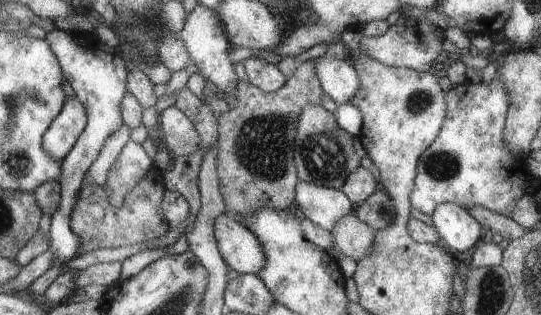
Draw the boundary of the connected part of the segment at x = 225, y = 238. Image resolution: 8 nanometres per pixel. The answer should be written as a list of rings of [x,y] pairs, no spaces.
[[[221,213],[214,222],[214,235],[219,252],[229,268],[236,270],[238,274],[254,275],[263,270],[266,264],[260,240],[244,224],[239,224],[235,215]]]

